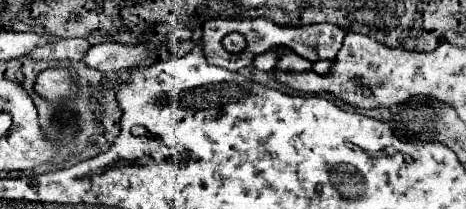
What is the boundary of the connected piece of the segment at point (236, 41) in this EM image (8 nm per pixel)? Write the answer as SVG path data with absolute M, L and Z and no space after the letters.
M230 33L230 35L224 37L224 47L228 51L232 51L232 53L238 53L238 51L242 51L246 47L246 39L240 33Z

